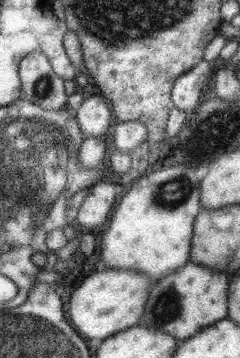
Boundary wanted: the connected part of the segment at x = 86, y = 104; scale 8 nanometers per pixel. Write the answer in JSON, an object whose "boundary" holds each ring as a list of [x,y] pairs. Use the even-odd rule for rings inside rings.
{"boundary":[[[101,94],[85,97],[75,111],[77,122],[81,123],[83,137],[99,137],[109,134],[113,113],[109,101]]]}

